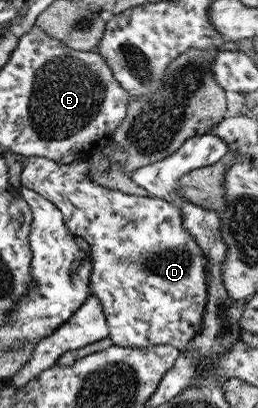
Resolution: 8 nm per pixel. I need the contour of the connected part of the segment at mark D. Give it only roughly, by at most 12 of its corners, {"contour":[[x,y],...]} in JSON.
{"contour":[[23,157],[90,246],[113,345],[192,349],[208,272],[180,207]]}

